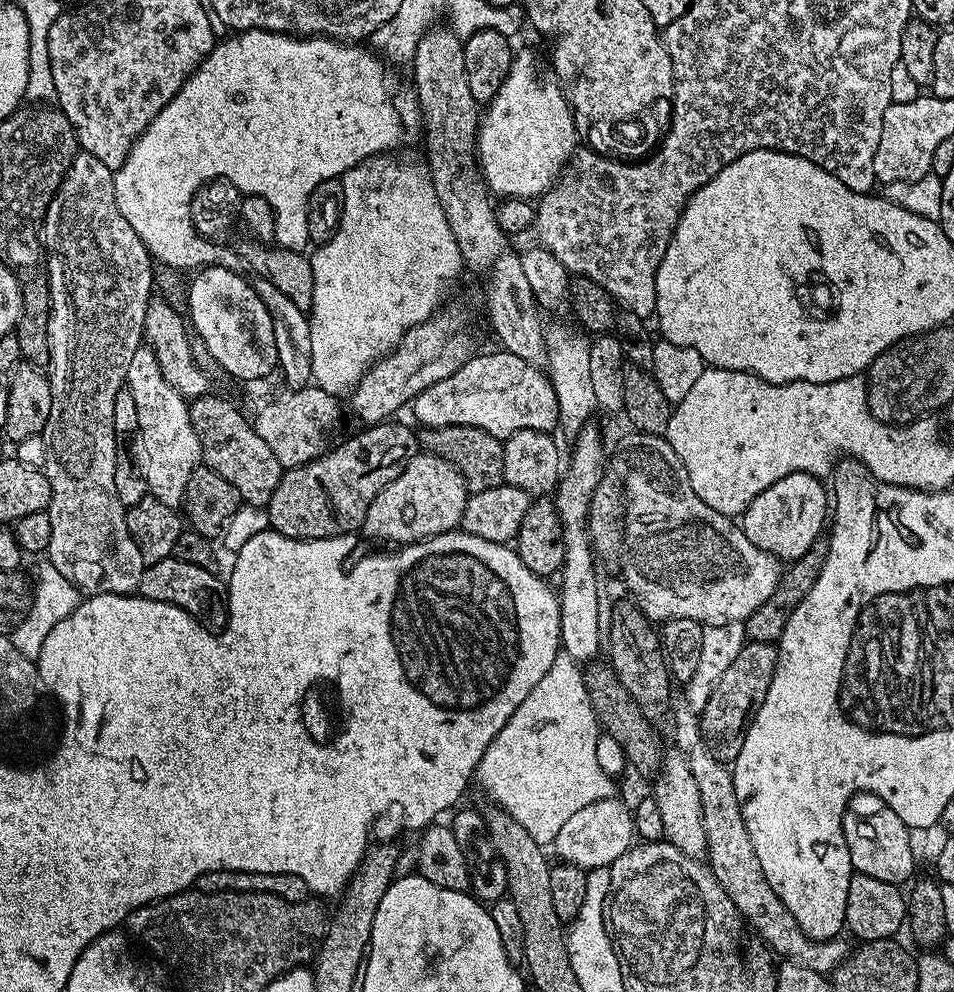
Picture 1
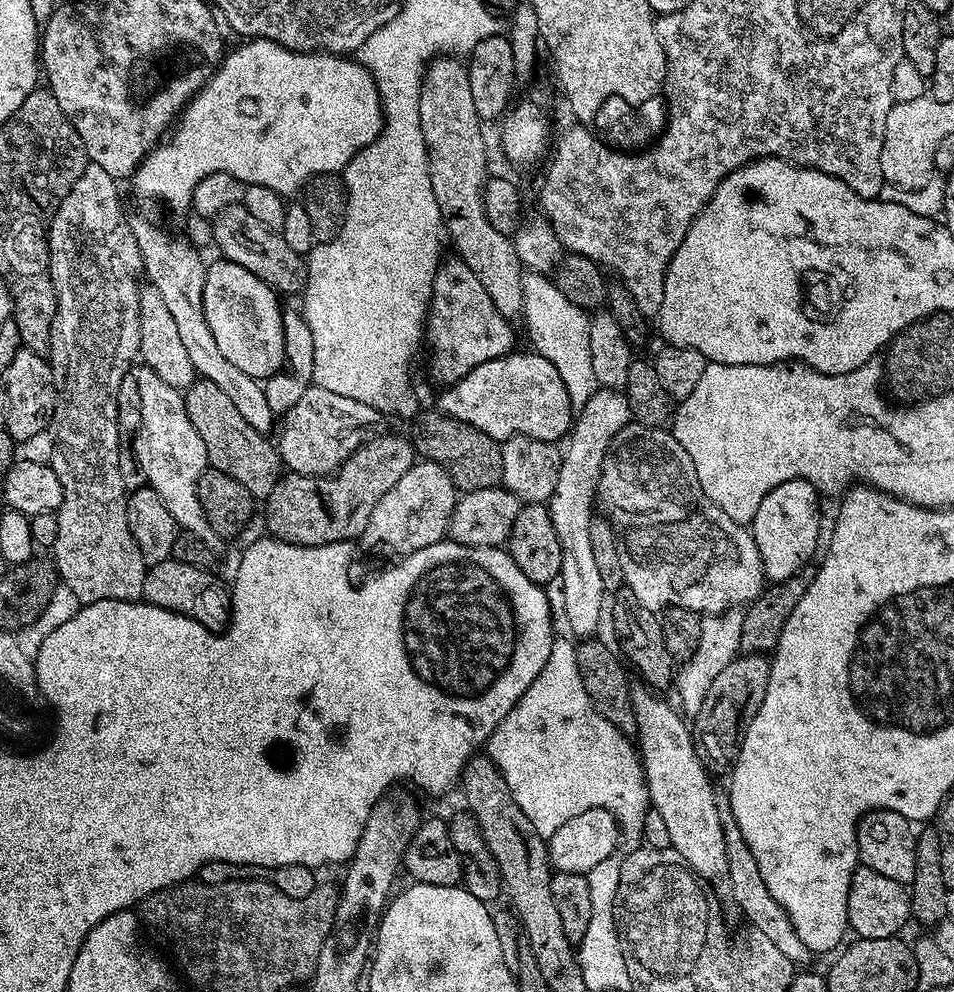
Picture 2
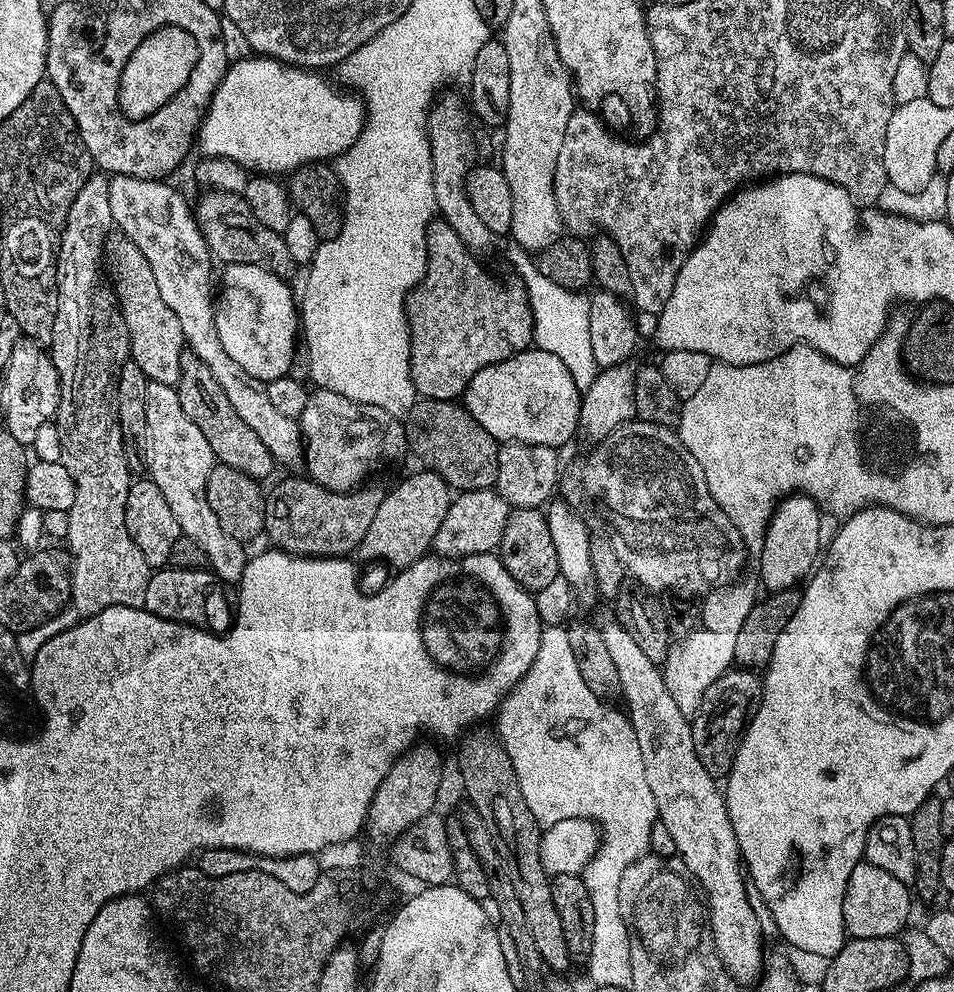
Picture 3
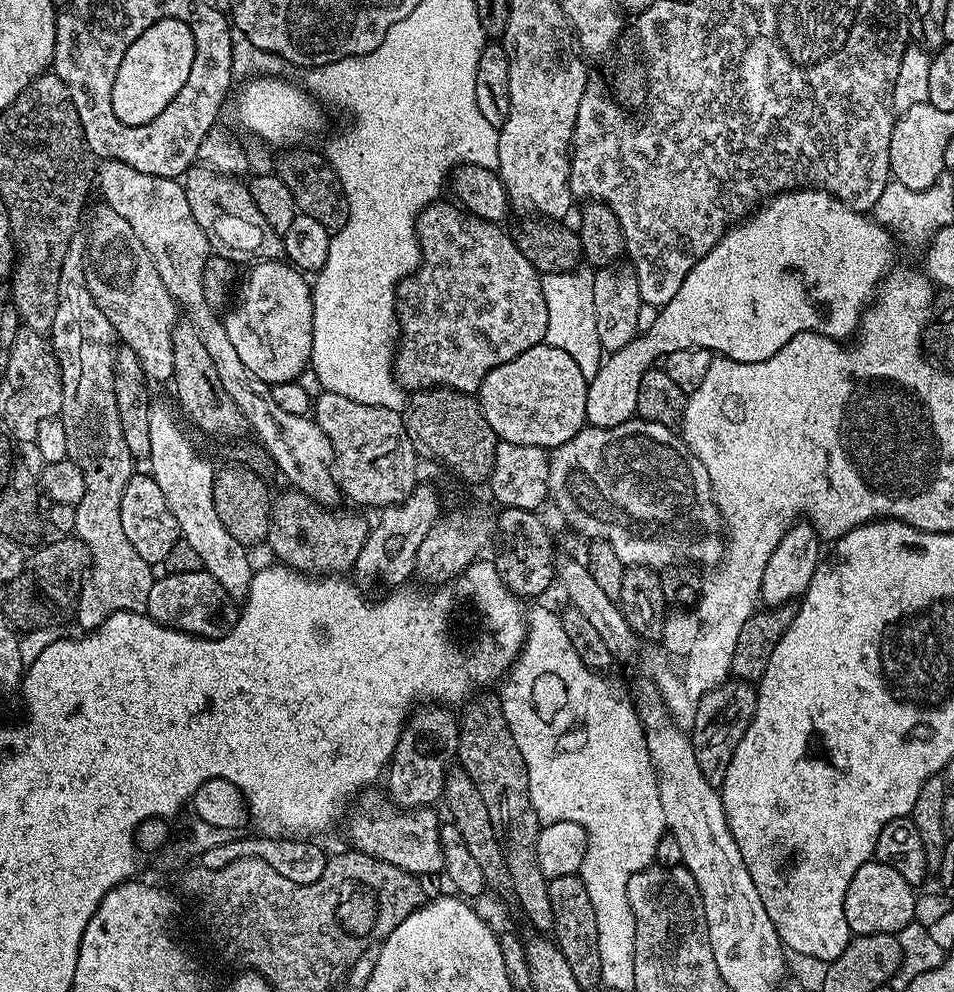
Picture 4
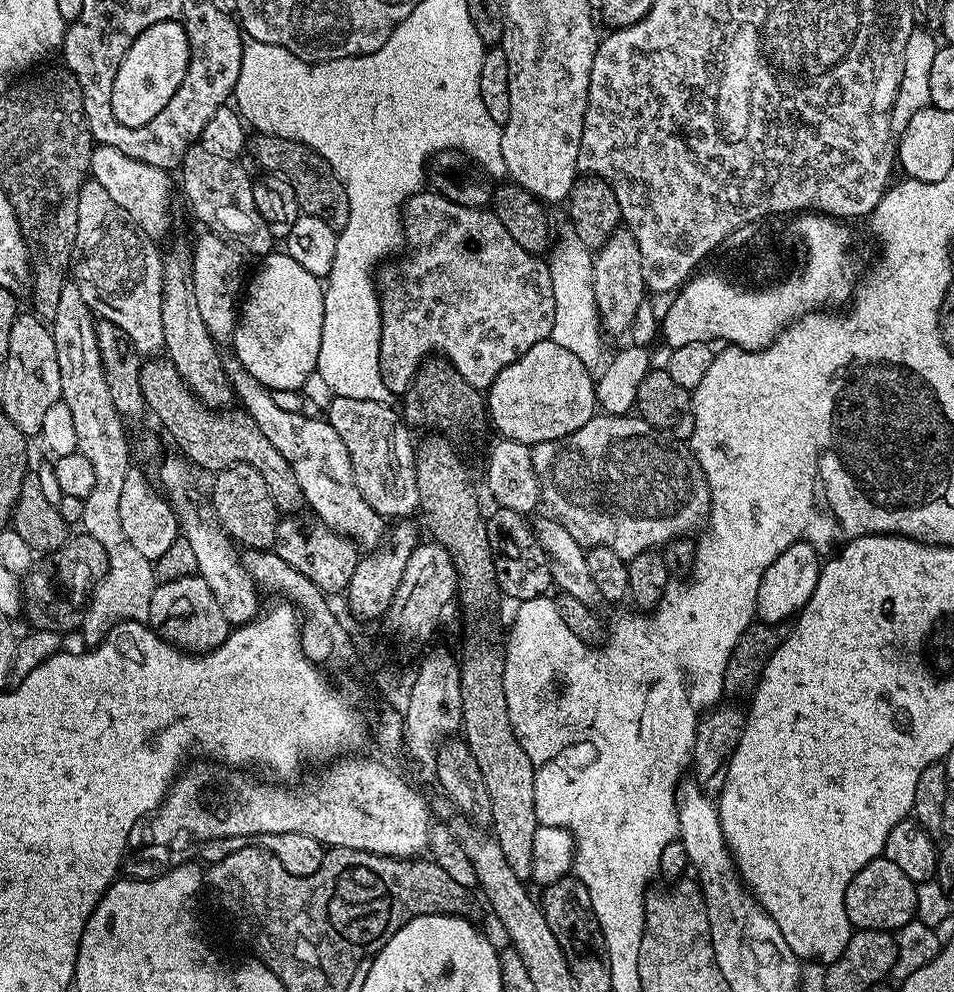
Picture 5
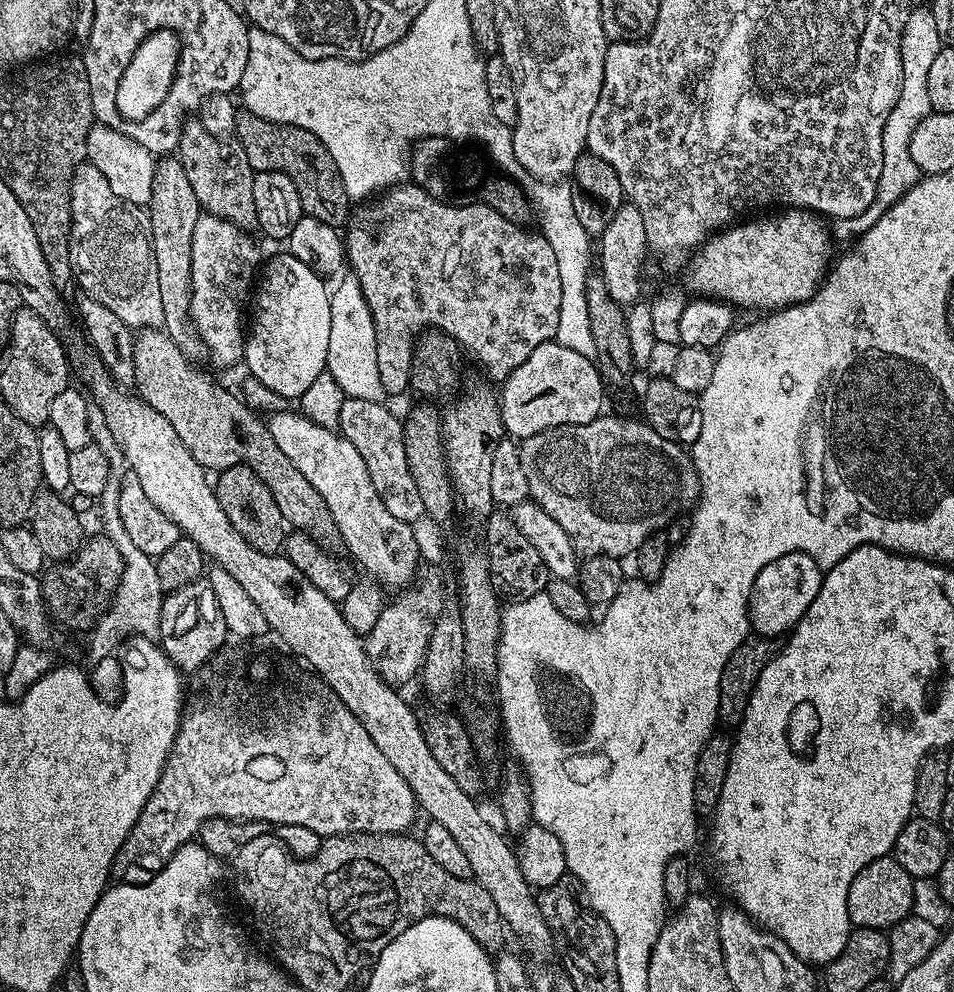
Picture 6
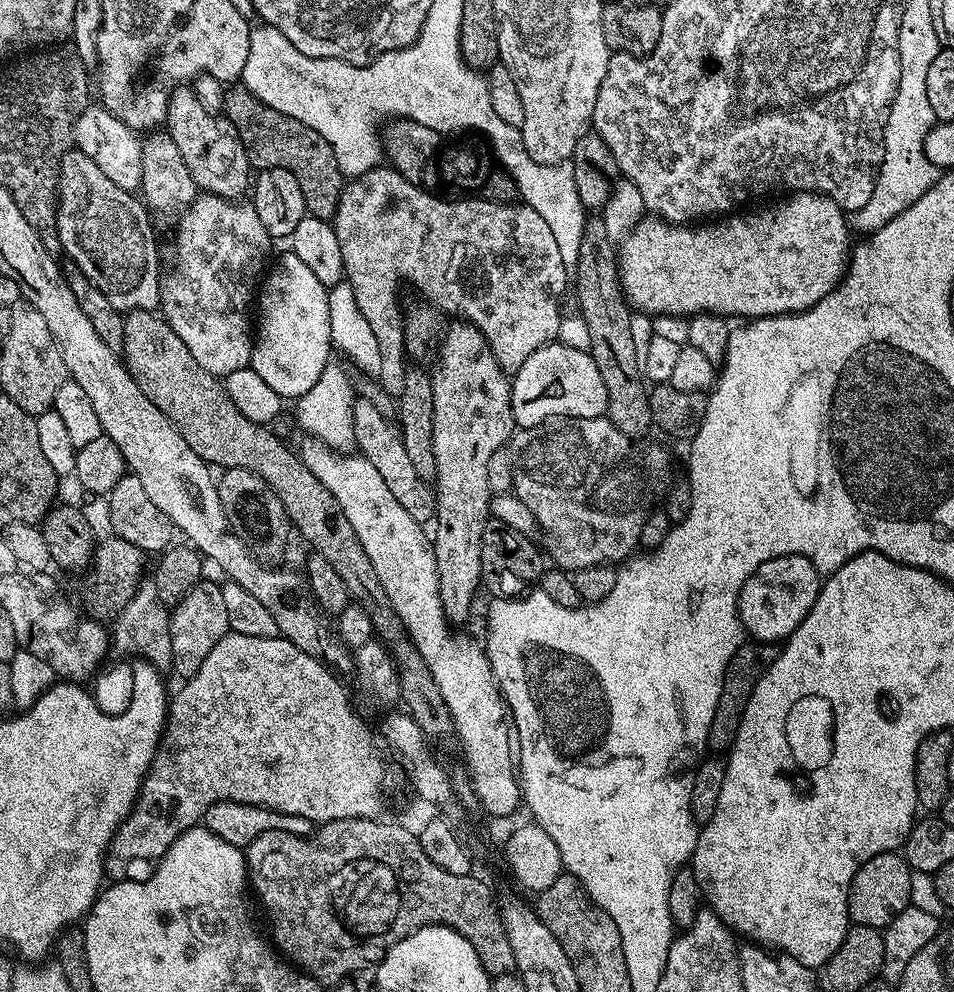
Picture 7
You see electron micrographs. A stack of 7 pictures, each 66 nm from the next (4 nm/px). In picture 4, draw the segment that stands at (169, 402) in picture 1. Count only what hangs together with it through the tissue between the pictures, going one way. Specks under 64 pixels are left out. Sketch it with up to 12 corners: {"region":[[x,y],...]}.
{"region":[[153,403],[150,474],[181,537],[229,601],[243,601],[249,549],[214,510],[211,462],[177,413]]}

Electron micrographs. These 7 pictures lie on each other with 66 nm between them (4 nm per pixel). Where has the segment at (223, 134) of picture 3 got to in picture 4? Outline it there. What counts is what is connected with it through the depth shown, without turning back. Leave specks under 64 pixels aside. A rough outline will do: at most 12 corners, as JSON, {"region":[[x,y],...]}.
{"region":[[276,74],[241,83],[236,120],[279,150],[303,145],[325,109]]}

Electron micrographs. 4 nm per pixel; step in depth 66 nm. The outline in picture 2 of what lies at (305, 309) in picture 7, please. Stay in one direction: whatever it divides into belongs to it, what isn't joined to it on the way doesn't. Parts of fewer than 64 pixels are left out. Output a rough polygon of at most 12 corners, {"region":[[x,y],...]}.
{"region":[[223,258],[202,306],[218,350],[265,382],[286,364],[281,297]]}

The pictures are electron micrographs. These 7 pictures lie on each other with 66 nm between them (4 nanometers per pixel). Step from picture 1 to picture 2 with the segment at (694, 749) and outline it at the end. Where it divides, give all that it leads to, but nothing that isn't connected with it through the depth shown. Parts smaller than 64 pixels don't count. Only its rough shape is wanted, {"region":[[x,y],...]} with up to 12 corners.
{"region":[[727,797],[726,880],[743,916],[795,965],[812,953],[771,897]]}

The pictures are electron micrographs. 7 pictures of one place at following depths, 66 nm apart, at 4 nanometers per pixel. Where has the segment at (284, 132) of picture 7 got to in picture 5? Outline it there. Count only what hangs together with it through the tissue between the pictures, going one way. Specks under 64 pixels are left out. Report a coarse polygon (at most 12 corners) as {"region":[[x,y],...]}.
{"region":[[255,137],[265,173],[283,176],[305,217],[342,229],[346,190],[314,149]]}

